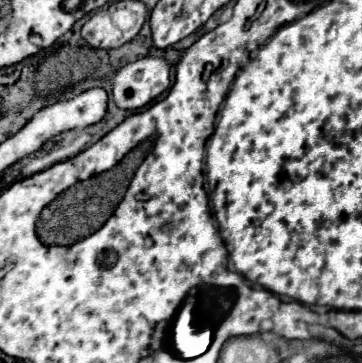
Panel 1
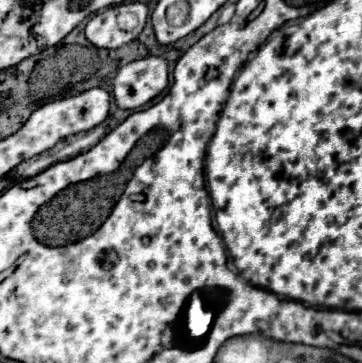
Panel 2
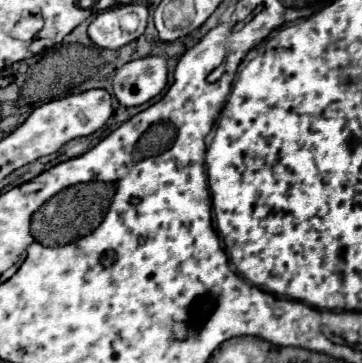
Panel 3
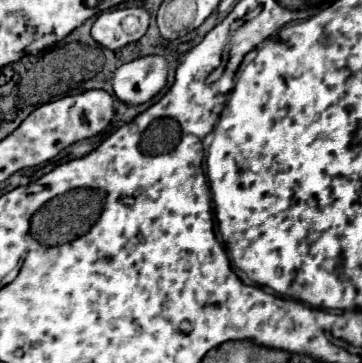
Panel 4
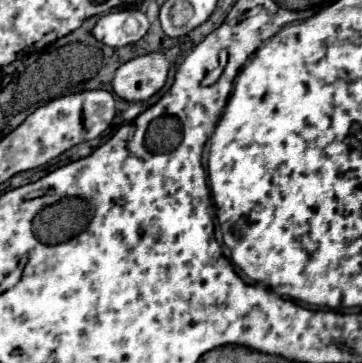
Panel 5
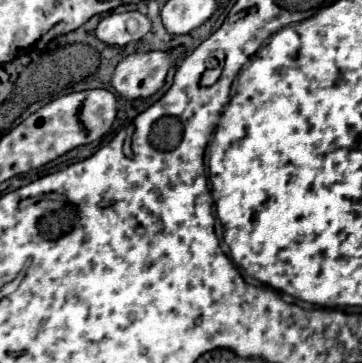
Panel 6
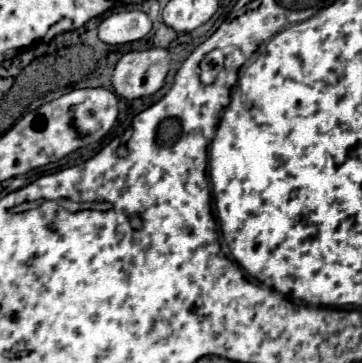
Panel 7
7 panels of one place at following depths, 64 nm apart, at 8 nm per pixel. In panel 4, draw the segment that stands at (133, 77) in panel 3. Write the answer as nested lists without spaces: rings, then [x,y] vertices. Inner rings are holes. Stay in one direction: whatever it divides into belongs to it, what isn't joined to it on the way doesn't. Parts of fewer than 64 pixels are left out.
[[[142,56],[122,64],[112,78],[112,88],[118,100],[126,104],[142,104],[156,96],[168,76],[168,62],[164,56]]]

